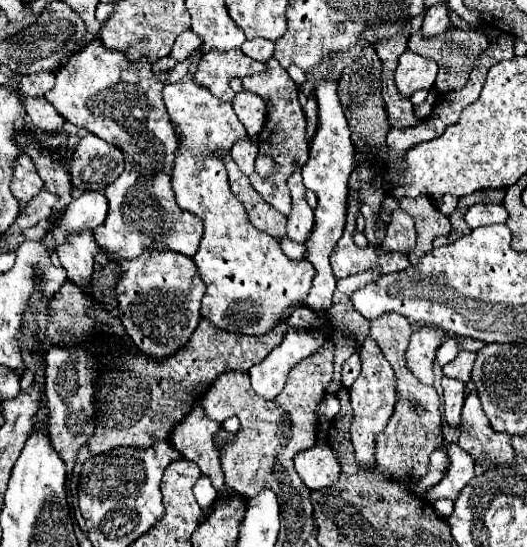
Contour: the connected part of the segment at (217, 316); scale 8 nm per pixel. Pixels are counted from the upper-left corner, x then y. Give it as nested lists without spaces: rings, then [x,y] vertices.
[[[191,29],[175,39],[169,55],[179,63],[191,59],[191,65],[183,79],[163,89],[171,123],[183,135],[171,179],[175,199],[181,209],[201,217],[205,223],[199,251],[193,257],[199,275],[207,285],[201,315],[225,331],[263,335],[281,323],[279,317],[289,305],[305,299],[311,289],[315,269],[307,259],[289,259],[271,235],[255,229],[247,219],[245,207],[233,193],[229,193],[225,165],[219,157],[215,157],[215,153],[231,151],[235,141],[247,137],[247,131],[237,119],[231,103],[213,97],[193,79],[193,71],[197,71],[197,63],[201,59],[199,49],[201,37],[193,35]]]

